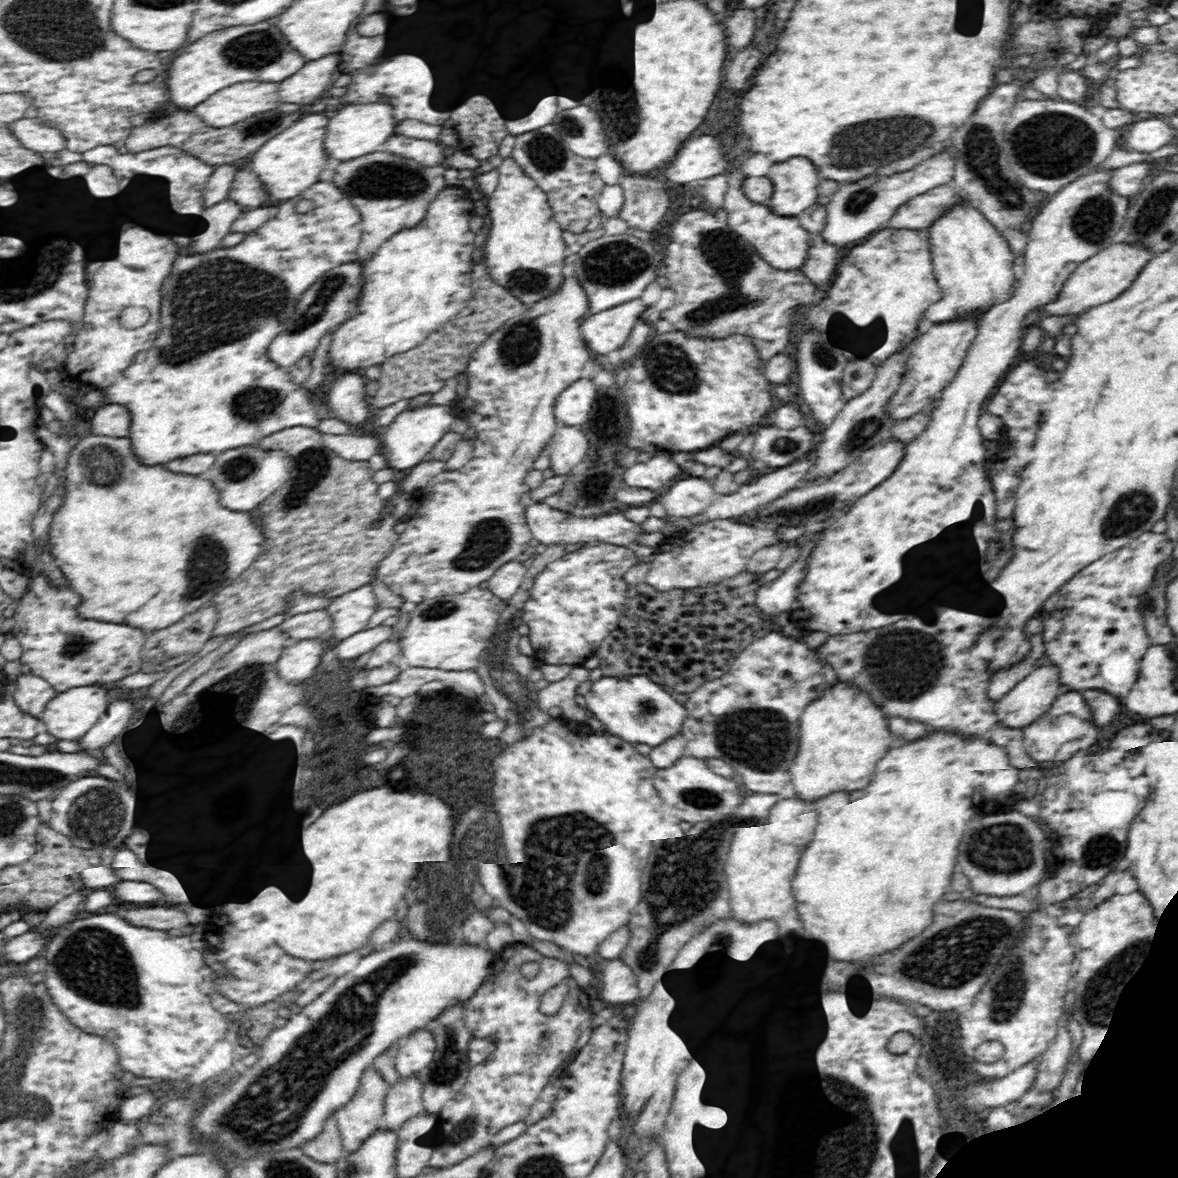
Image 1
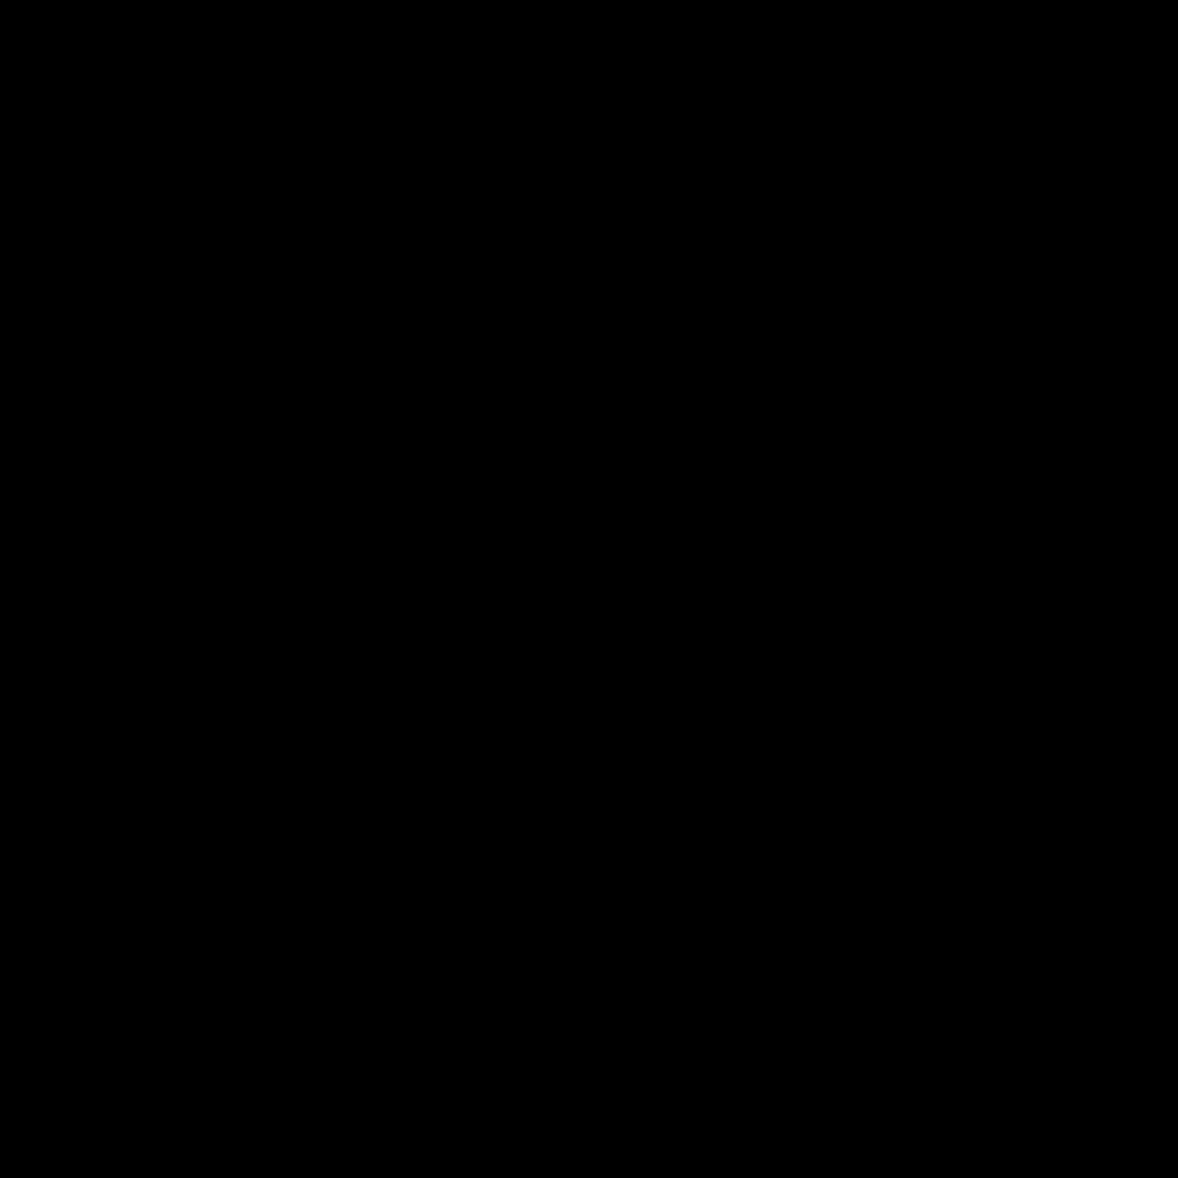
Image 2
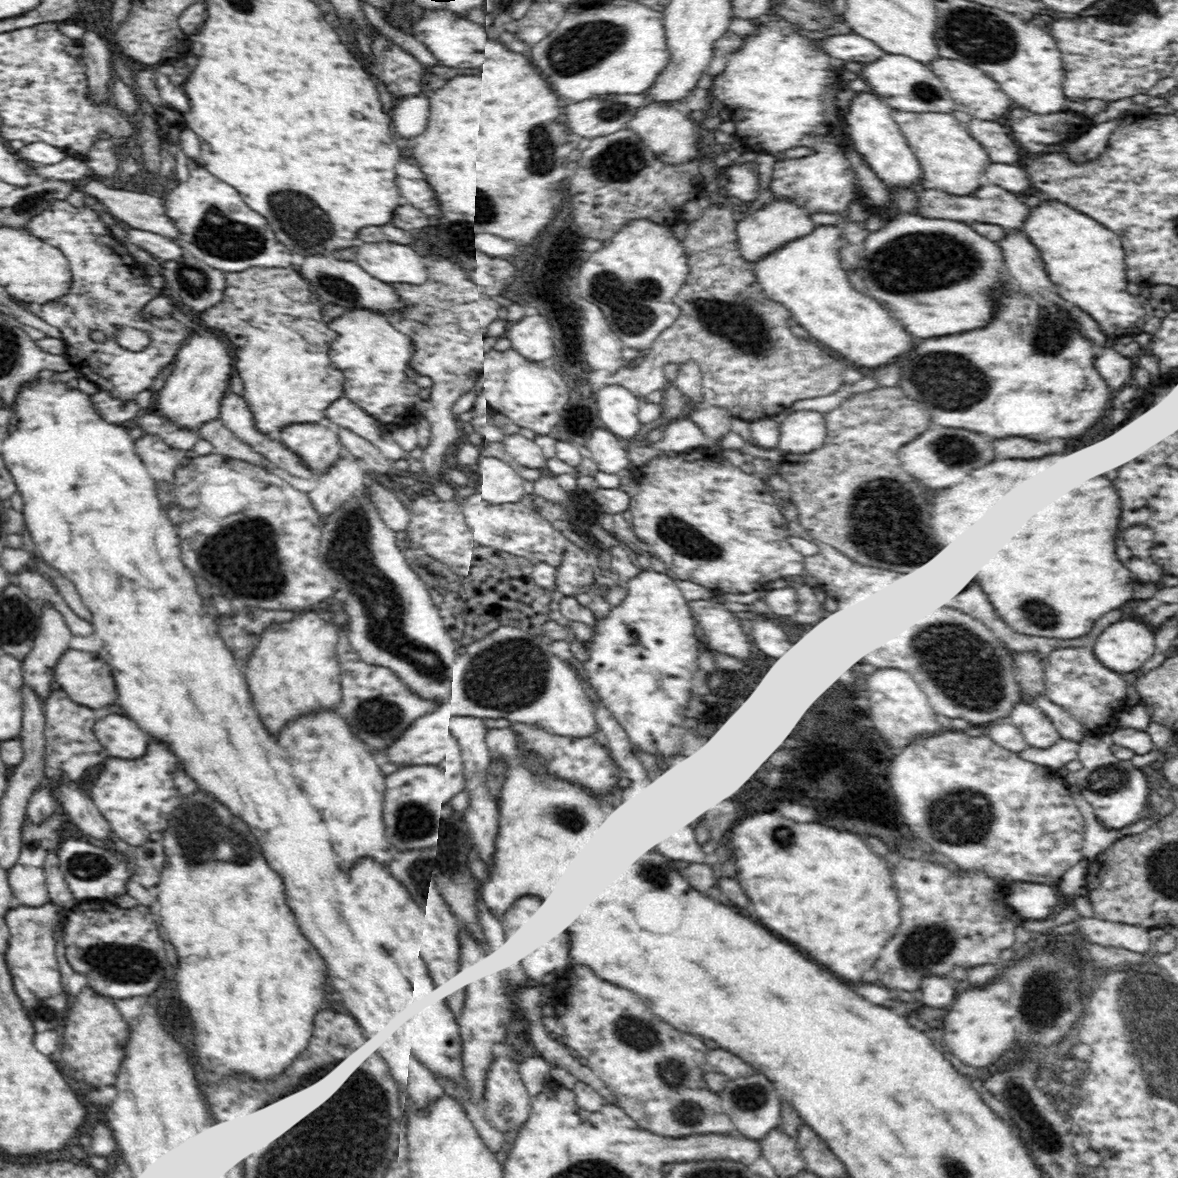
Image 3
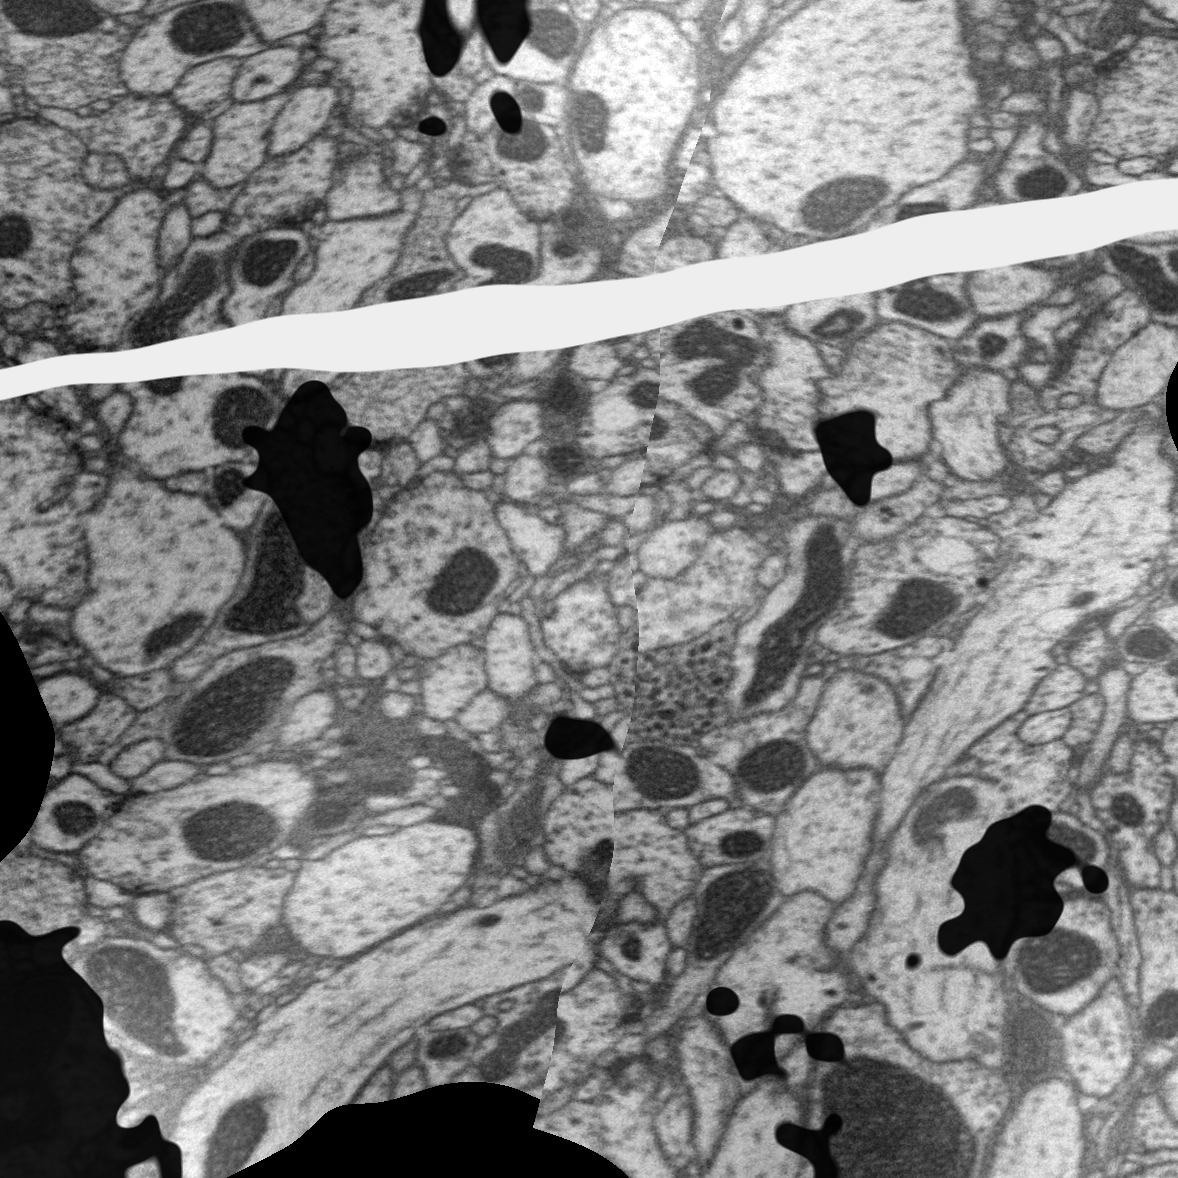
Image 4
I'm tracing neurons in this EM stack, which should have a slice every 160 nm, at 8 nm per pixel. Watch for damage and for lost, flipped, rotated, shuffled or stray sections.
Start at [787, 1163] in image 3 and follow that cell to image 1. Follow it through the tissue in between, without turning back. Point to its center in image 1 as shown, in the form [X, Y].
[406, 1099]

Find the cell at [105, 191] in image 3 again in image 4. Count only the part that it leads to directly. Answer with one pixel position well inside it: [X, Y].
[1000, 287]

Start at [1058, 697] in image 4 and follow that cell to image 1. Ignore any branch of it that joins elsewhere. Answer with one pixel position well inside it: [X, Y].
[1034, 694]

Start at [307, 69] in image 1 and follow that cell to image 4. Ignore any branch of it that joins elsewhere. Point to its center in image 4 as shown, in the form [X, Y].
[262, 75]

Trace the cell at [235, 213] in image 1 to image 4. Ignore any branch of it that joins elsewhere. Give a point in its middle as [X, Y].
[175, 233]

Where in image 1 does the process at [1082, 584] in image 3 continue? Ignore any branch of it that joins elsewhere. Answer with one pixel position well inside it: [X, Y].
[147, 548]

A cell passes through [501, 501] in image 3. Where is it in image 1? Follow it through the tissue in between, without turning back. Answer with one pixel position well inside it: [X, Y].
[688, 497]

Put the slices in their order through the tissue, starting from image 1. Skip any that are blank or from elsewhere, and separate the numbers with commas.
1, 4, 3

